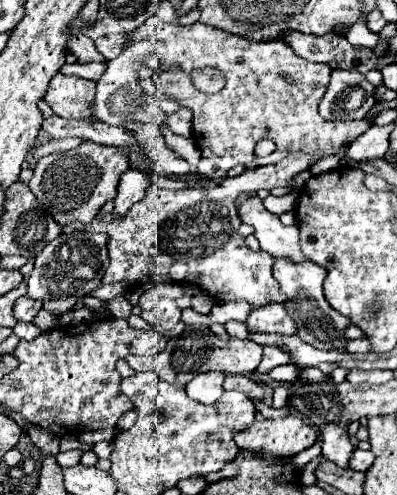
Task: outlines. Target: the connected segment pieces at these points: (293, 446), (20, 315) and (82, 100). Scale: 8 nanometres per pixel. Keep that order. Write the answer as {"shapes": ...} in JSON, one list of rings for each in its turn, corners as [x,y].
{"shapes":[[[[289,411],[287,417],[265,419],[253,427],[239,431],[235,443],[239,449],[271,453],[275,457],[291,457],[317,441],[317,429],[301,415]]],[[[27,295],[19,297],[15,301],[15,307],[13,307],[13,315],[17,321],[25,321],[25,323],[31,323],[35,319],[35,315],[39,313],[41,309],[41,301],[35,301],[35,299],[29,299]]],[[[57,73],[45,93],[45,103],[55,115],[67,119],[95,119],[91,115],[91,103],[95,95],[95,81]]]]}

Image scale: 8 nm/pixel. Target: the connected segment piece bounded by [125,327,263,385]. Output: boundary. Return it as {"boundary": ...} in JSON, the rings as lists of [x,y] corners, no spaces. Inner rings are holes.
{"boundary":[[[185,327],[185,331],[173,339],[167,341],[167,347],[159,351],[153,357],[143,355],[127,355],[125,361],[135,371],[155,371],[161,379],[169,383],[183,383],[187,385],[195,375],[205,371],[223,371],[223,373],[251,373],[263,355],[263,347],[249,341],[249,339],[237,339],[229,337],[227,341],[215,335],[209,327]]]}

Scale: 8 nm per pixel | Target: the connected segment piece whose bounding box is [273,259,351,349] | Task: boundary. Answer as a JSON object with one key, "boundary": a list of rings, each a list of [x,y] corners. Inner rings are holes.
{"boundary":[[[275,259],[275,267],[273,267],[273,277],[277,279],[277,283],[281,285],[281,291],[287,295],[287,311],[291,311],[291,317],[297,323],[299,329],[299,337],[317,347],[317,349],[343,349],[347,345],[347,337],[345,331],[351,327],[351,319],[347,315],[341,315],[339,311],[335,311],[325,295],[323,295],[323,281],[327,277],[327,271],[311,261],[307,263],[287,263],[287,259]]]}

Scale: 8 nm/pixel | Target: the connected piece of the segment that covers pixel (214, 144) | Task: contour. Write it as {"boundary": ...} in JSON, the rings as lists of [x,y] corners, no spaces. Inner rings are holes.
{"boundary":[[[193,23],[187,27],[179,25],[167,25],[165,27],[165,47],[159,53],[161,61],[173,61],[181,67],[179,73],[161,73],[155,77],[155,85],[169,97],[175,97],[183,107],[189,107],[193,111],[193,139],[201,151],[201,163],[199,163],[199,173],[211,179],[225,177],[227,171],[235,165],[247,165],[247,163],[257,163],[257,165],[267,165],[267,163],[277,163],[287,153],[291,151],[305,151],[305,153],[321,153],[321,155],[333,155],[339,151],[339,147],[345,141],[357,139],[361,133],[365,133],[371,123],[367,119],[359,121],[325,121],[321,119],[317,105],[327,91],[327,83],[331,77],[331,67],[327,63],[313,63],[307,61],[285,43],[285,41],[267,41],[267,43],[255,43],[247,39],[239,39],[237,35],[231,35],[223,29],[205,25],[205,23]],[[213,67],[223,73],[225,77],[225,87],[219,93],[203,93],[197,89],[191,81],[191,73],[195,69],[205,69]],[[259,139],[271,139],[275,141],[277,149],[271,157],[259,159],[253,153],[253,147]]]}

